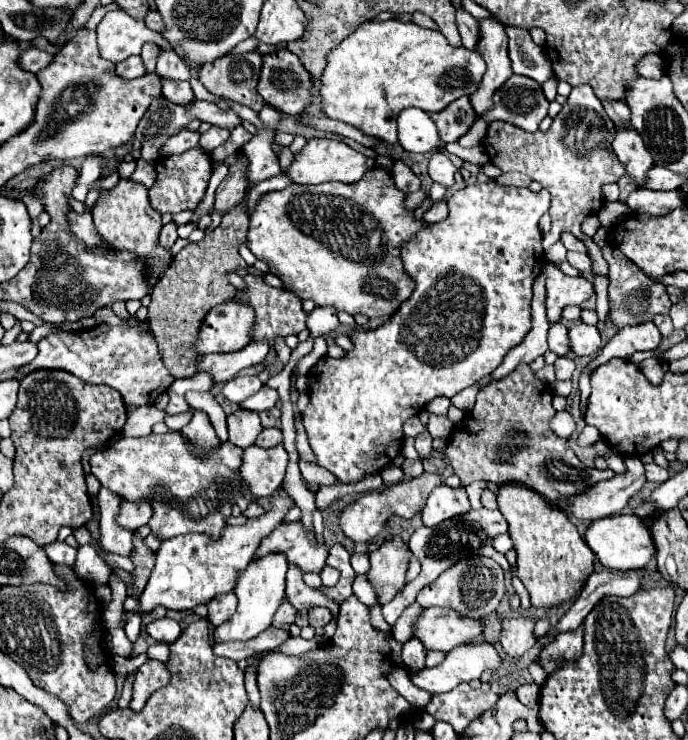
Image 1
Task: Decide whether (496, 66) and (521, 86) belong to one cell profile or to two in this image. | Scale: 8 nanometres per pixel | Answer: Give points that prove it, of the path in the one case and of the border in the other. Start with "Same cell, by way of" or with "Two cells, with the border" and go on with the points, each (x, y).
Two cells, with the border (481, 118), (483, 113), (493, 108), (492, 96), (494, 96), (495, 91), (514, 74)

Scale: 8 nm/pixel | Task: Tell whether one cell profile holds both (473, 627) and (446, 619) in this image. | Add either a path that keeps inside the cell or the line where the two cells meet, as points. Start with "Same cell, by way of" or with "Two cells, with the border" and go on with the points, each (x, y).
Same cell, by way of (460, 627)

